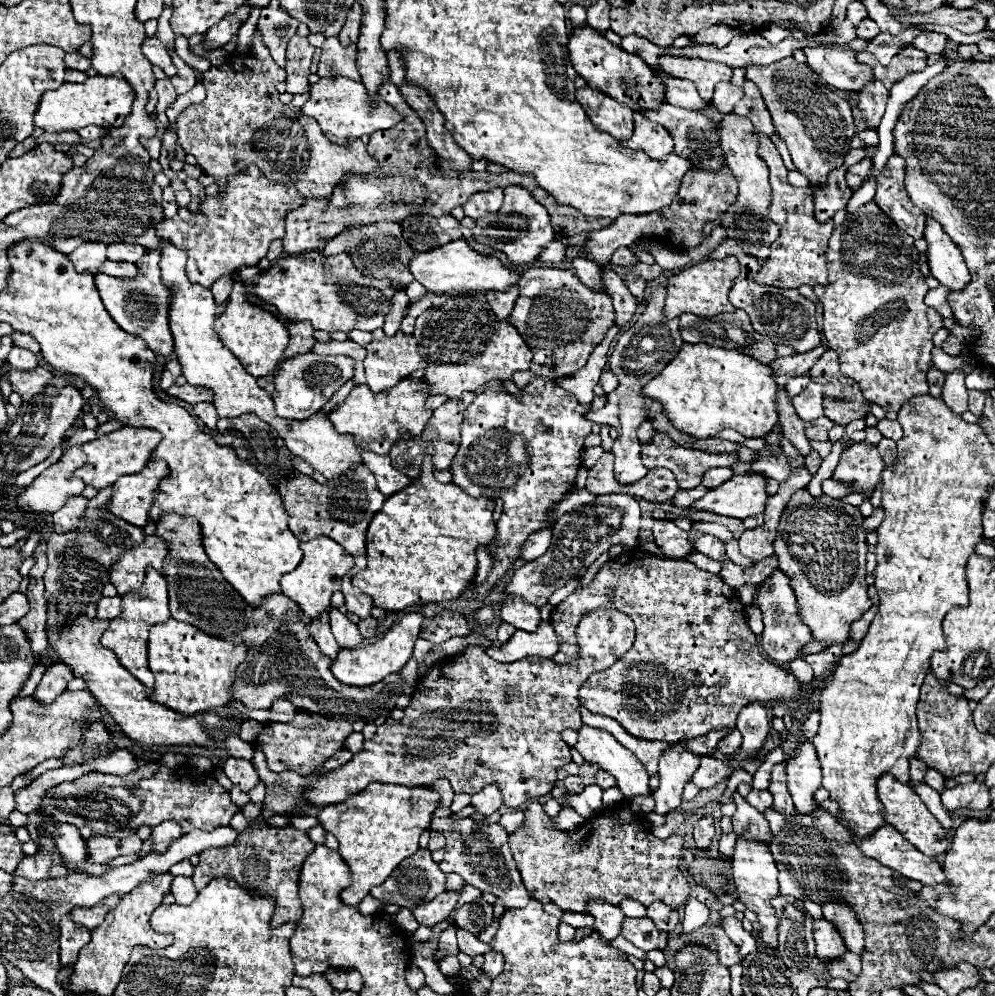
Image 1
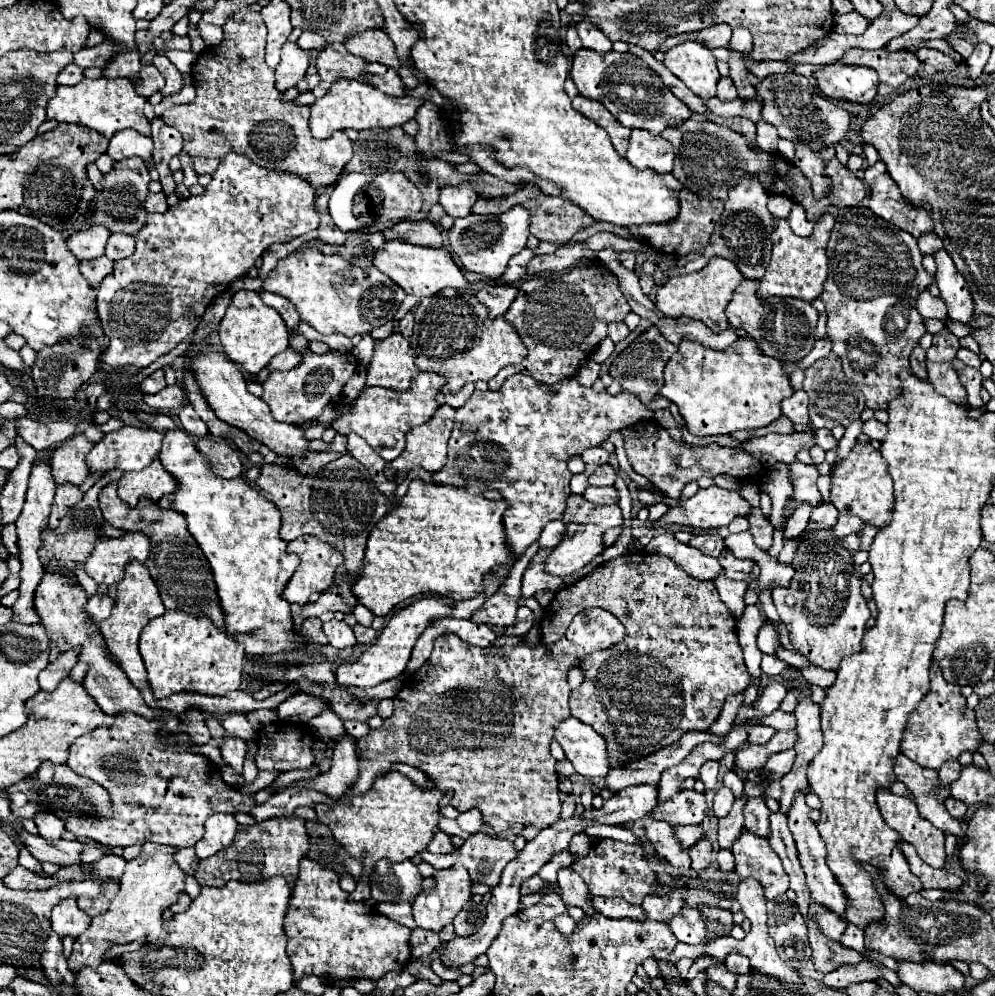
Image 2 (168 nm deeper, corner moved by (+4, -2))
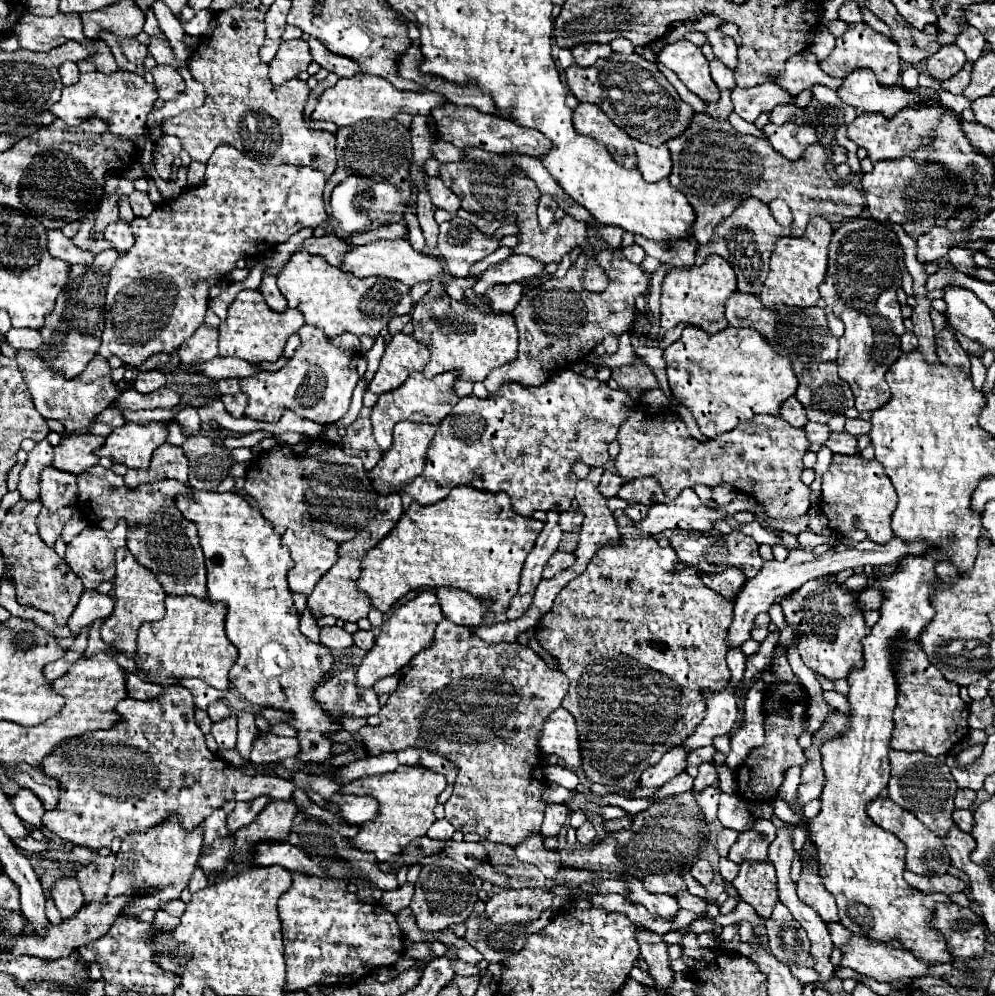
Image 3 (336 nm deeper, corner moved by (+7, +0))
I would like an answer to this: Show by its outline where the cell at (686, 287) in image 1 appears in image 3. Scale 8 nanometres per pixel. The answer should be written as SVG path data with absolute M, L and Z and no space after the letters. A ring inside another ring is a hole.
M709 256L703 266L669 268L661 286L661 328L673 330L677 324L699 326L709 334L717 334L729 326L725 318L725 300L737 290L735 272L721 256Z

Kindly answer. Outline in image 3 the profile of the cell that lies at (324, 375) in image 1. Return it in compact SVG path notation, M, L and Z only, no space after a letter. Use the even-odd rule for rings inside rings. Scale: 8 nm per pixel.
M303 324L297 330L297 336L301 338L301 344L285 368L281 368L279 372L259 372L255 376L239 380L241 392L247 394L247 418L277 422L283 416L283 410L293 410L297 416L325 426L337 422L349 410L353 388L359 382L359 354L355 350L333 346L329 342L329 336L319 328L305 330Z

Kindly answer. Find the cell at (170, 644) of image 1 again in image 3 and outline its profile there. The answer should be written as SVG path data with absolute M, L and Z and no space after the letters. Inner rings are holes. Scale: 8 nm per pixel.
M167 596L167 614L157 622L145 622L139 628L135 662L153 682L165 678L201 678L217 690L231 686L227 674L237 660L237 648L225 636L225 602L211 602L195 596Z

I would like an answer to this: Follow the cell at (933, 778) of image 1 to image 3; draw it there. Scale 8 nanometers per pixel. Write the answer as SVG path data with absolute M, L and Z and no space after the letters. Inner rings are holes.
M955 810L955 812L953 812L953 820L955 820L955 824L957 824L961 830L967 830L967 832L971 832L971 828L973 828L973 824L975 824L973 814L971 814L969 810Z

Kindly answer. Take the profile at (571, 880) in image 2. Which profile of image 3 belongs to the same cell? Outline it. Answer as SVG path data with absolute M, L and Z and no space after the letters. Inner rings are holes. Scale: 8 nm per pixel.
M529 834L523 842L513 846L513 850L521 862L543 868L543 874L549 878L557 878L563 872L563 868L559 866L559 862L561 862L559 852L545 848L541 834ZM553 864L557 864L557 866L553 866Z

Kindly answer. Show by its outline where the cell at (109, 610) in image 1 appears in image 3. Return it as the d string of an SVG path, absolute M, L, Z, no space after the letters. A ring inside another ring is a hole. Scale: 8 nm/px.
M83 590L83 596L79 604L75 606L75 612L71 614L67 626L77 636L81 628L91 626L99 618L107 618L113 612L113 598L107 594L99 594L97 590Z

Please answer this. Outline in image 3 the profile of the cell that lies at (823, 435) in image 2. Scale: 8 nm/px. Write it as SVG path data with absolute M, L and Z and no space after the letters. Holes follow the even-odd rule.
M831 432L829 440L825 442L833 454L847 454L847 456L857 456L861 450L857 446L857 438L849 432Z

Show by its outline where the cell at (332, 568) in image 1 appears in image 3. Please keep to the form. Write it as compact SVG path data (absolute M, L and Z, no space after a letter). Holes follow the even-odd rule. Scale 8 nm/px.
M289 524L281 542L289 548L295 566L289 570L291 592L301 592L309 596L317 580L337 562L339 544L315 532L311 526Z

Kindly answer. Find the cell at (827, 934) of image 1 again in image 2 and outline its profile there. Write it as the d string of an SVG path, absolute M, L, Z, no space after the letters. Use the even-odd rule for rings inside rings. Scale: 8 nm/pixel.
M810 902L808 916L810 916L810 920L814 920L820 926L820 932L830 940L840 940L840 936L844 934L846 926L848 926L834 912L828 912L828 908L824 908L824 906L816 904L816 902Z

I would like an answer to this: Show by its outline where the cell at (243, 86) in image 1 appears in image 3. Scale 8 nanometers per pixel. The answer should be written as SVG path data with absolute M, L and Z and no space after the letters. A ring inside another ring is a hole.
M229 8L219 10L213 14L211 20L211 32L201 36L199 46L193 50L193 56L189 58L189 70L191 76L205 86L207 98L205 104L193 112L181 112L175 118L169 118L163 122L163 132L177 136L181 140L181 146L189 152L191 160L207 162L213 150L219 144L231 144L233 148L241 150L245 156L265 162L265 164L291 164L291 166L313 166L315 170L321 170L327 178L335 172L335 134L313 130L303 118L303 106L309 96L307 82L293 78L281 86L273 84L269 80L269 66L261 62L259 48L265 40L265 14L259 10L245 10L245 8Z

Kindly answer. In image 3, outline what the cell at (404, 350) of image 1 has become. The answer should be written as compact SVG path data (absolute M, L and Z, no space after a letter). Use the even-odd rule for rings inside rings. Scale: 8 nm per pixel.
M395 334L391 344L385 348L379 370L369 384L373 394L385 394L399 388L411 372L423 372L429 362L429 352L411 336L411 334Z

